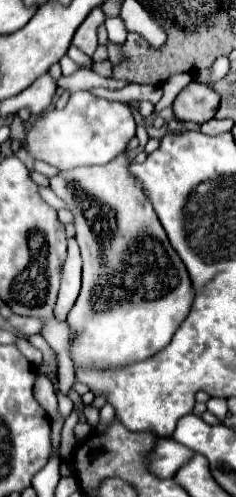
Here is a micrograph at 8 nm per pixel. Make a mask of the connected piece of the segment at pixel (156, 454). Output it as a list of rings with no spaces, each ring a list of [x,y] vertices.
[[[157,438],[151,450],[149,472],[157,478],[171,478],[179,466],[183,466],[193,456],[193,450],[175,442],[173,438]]]

